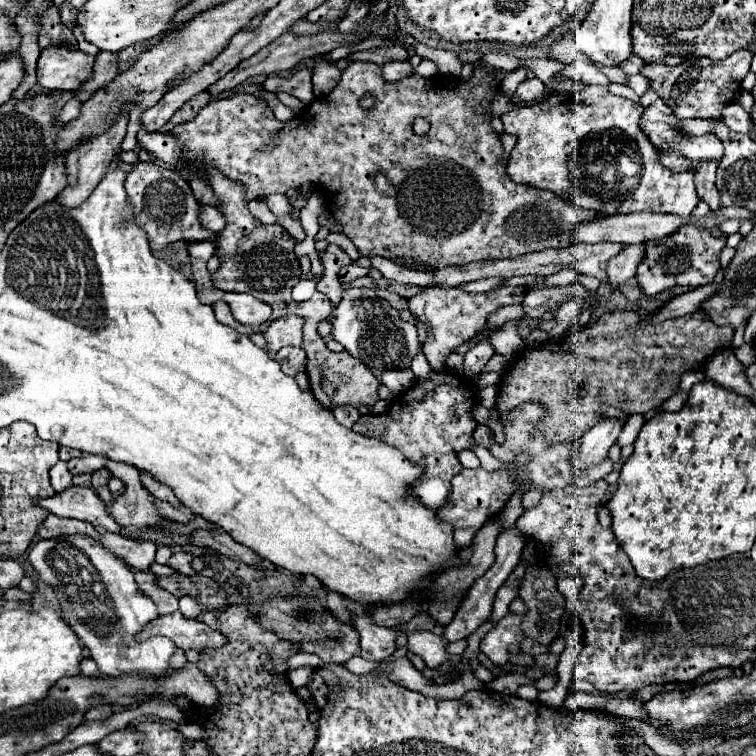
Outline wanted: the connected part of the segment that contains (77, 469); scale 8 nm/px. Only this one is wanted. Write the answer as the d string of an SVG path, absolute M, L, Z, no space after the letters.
M83 454L83 456L79 456L79 458L69 460L67 466L69 466L71 474L81 474L81 472L93 474L93 472L101 470L101 468L105 466L107 460L109 460L107 456L99 456L99 454Z

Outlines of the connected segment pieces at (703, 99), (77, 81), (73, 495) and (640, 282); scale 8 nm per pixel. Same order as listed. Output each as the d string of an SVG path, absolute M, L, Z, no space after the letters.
M739 50L721 62L713 62L705 56L689 58L679 66L647 64L643 74L653 80L653 90L669 104L679 118L719 118L721 110L733 102L735 92L741 88L745 74L749 72L753 54L749 50Z
M59 44L59 46L49 46L41 50L39 62L37 62L37 82L45 90L79 90L89 78L93 78L93 66L95 58L79 48L71 50L69 44Z
M73 486L51 498L37 500L37 504L57 516L85 520L85 522L91 522L93 526L103 526L105 530L117 532L117 534L125 532L125 526L117 524L109 516L107 504L101 502L99 496L91 488L85 488L85 486Z
M693 224L681 226L677 232L661 238L661 240L647 240L645 242L645 256L643 262L637 266L637 286L645 296L655 296L663 290L683 286L683 288L699 288L711 284L721 270L719 266L719 252L725 246L727 236L713 228L701 230Z

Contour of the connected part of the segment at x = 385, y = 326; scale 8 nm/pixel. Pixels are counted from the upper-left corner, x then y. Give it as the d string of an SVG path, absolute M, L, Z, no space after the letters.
M347 288L335 310L333 338L357 360L371 370L405 370L419 354L417 326L411 320L401 320L399 312L371 288Z

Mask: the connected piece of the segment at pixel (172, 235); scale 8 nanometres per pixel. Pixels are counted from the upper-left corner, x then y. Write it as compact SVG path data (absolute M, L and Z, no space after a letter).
M137 162L133 164L133 170L127 174L125 190L129 202L133 204L137 224L147 232L149 246L153 252L177 240L195 242L211 236L211 232L205 230L197 220L199 204L193 196L193 190L189 188L187 178L181 172L163 168L157 162Z

